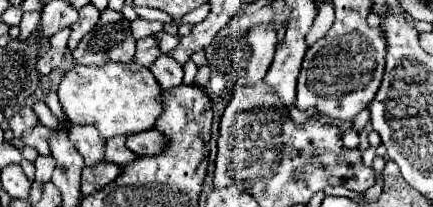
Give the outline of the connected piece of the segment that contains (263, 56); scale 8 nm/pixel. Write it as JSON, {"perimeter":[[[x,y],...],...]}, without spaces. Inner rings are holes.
{"perimeter":[[[271,22],[253,26],[249,30],[247,42],[251,44],[251,58],[245,68],[245,76],[241,78],[247,84],[257,84],[263,80],[265,70],[269,70],[269,62],[273,60],[273,50],[277,44],[277,32]]]}

